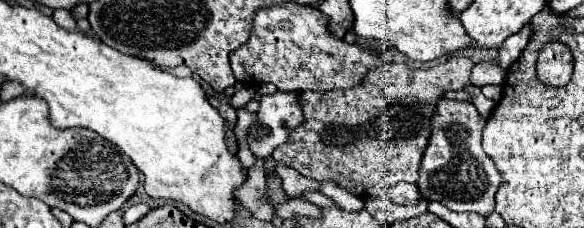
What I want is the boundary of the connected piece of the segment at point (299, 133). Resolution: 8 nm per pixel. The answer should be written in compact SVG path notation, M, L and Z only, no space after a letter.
M448 57L428 69L410 69L404 63L386 63L378 69L370 69L364 81L344 91L302 91L298 105L304 113L304 123L290 131L290 139L276 147L272 157L278 163L294 167L300 175L316 181L338 181L360 197L372 197L374 193L400 183L418 181L418 163L424 153L430 135L430 117L434 103L444 91L460 91L470 84L474 63L466 57Z

